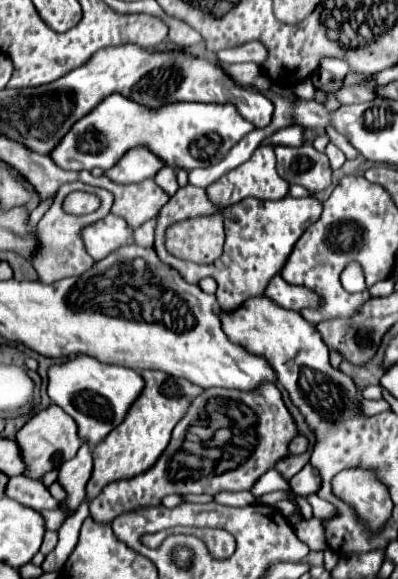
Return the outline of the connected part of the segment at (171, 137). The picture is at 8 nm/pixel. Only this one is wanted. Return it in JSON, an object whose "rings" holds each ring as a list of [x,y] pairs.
{"rings":[[[113,93],[73,125],[53,153],[49,153],[49,159],[61,169],[91,171],[93,167],[101,167],[107,171],[127,149],[147,145],[167,165],[191,171],[221,161],[227,151],[253,129],[255,125],[245,121],[233,103],[175,103],[161,109],[145,109],[127,97]]]}

